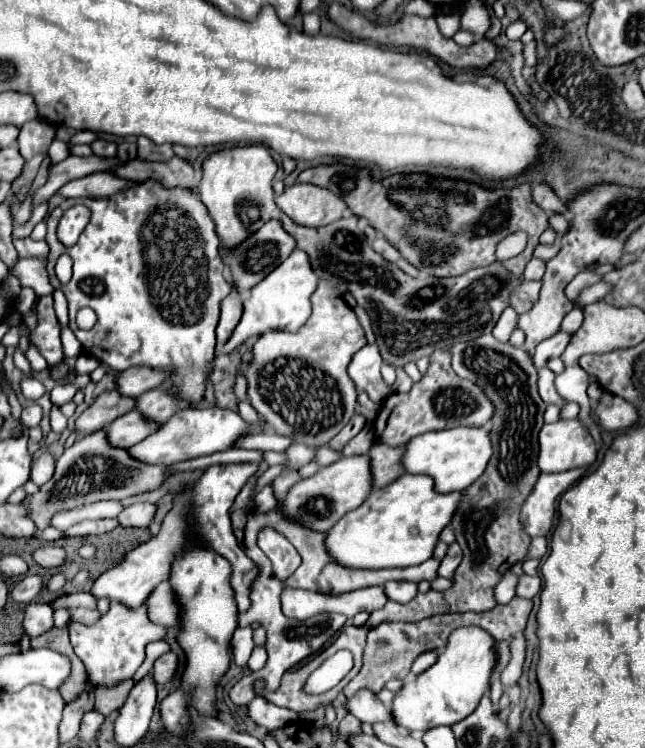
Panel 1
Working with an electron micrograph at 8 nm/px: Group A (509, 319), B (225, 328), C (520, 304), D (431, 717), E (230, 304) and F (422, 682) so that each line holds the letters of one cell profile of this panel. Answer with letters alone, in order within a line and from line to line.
A
B E
C
D F

